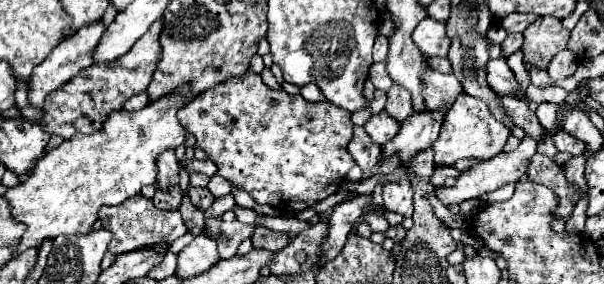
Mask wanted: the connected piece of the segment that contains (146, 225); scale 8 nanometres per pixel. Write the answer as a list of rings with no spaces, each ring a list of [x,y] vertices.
[[[136,195],[134,199],[126,199],[126,203],[116,207],[100,207],[98,219],[102,221],[102,227],[112,231],[112,241],[108,245],[108,251],[114,255],[122,255],[136,249],[150,249],[156,245],[170,245],[174,239],[182,237],[188,227],[180,215],[180,211],[160,211],[154,207],[152,199],[146,199],[142,195]]]

